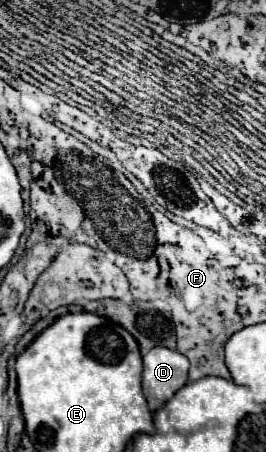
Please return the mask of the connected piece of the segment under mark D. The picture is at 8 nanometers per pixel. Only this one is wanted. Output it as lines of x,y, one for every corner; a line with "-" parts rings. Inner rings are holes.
154,347
143,356
142,389
150,411
158,411
186,385
188,359
172,349

